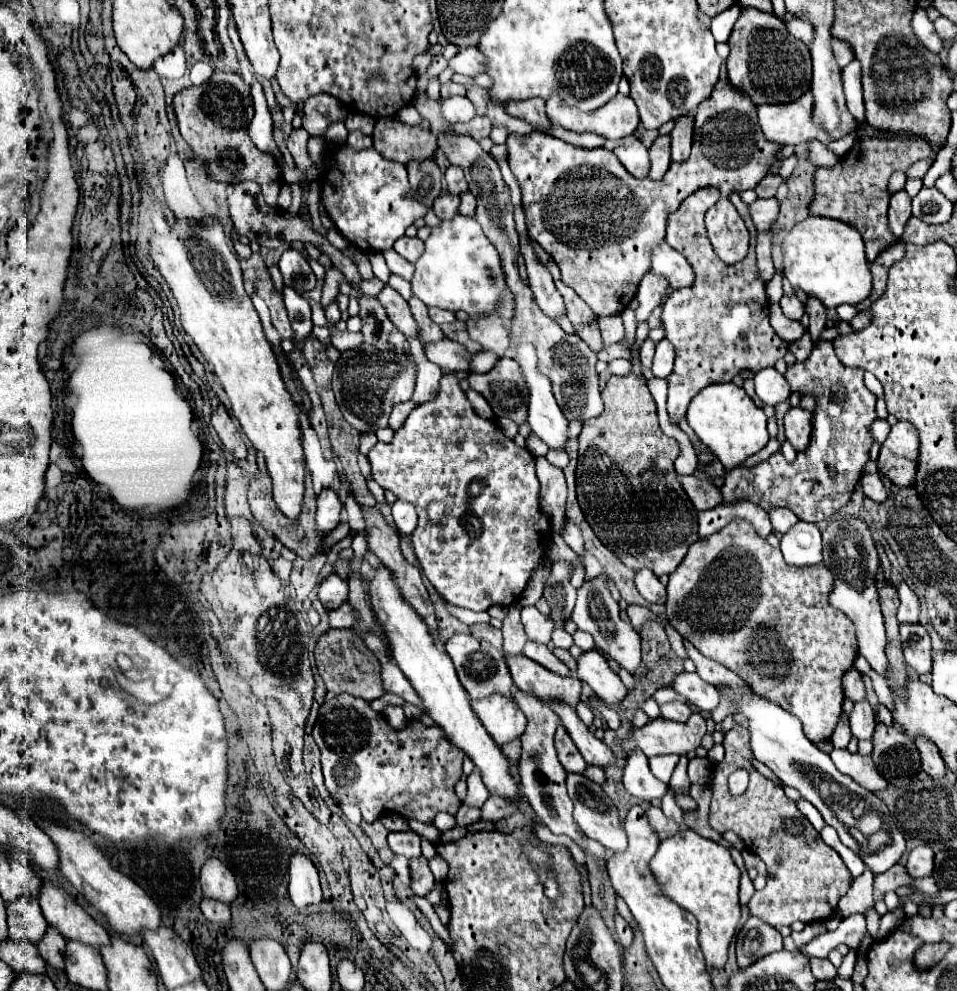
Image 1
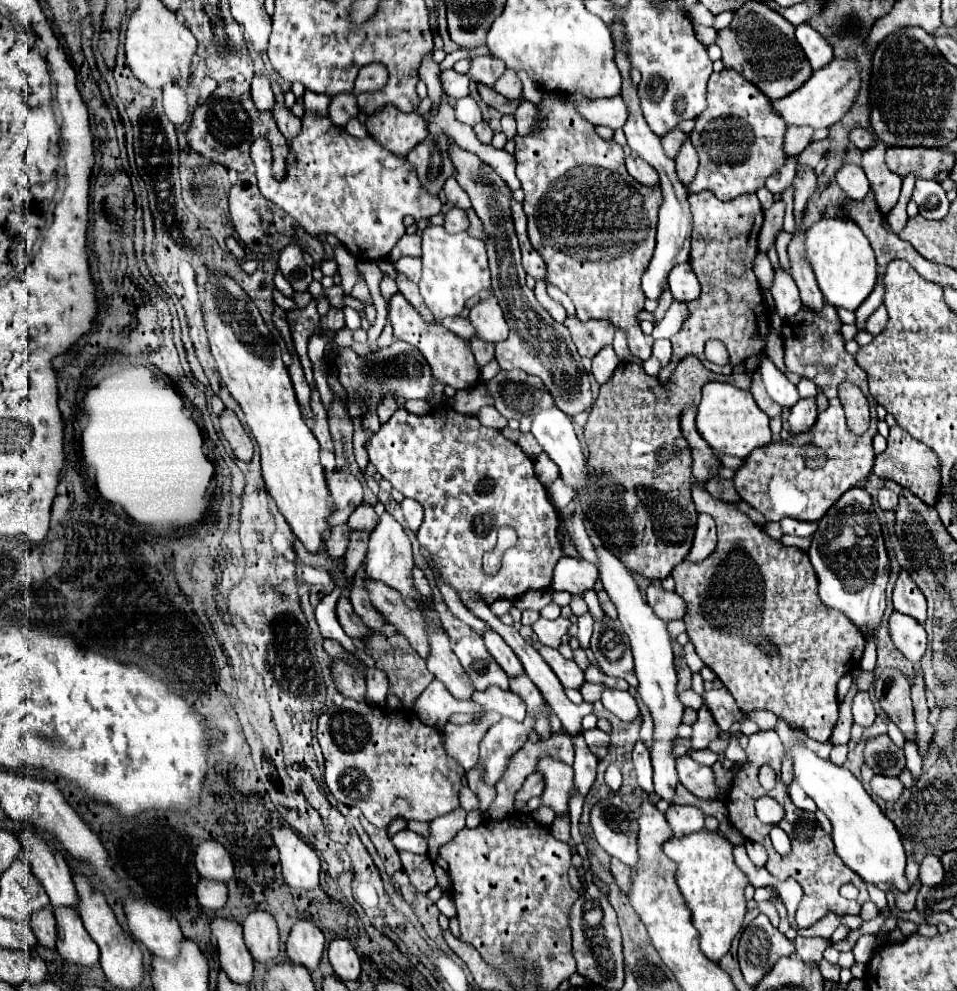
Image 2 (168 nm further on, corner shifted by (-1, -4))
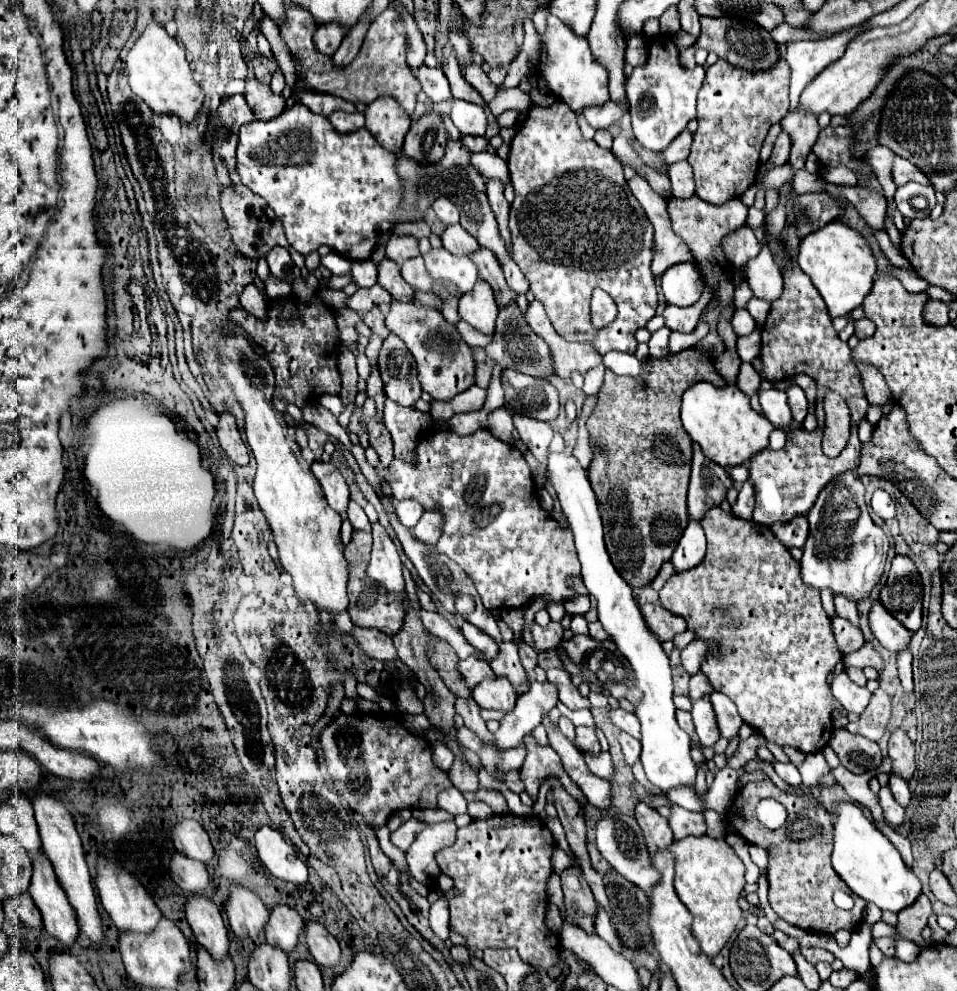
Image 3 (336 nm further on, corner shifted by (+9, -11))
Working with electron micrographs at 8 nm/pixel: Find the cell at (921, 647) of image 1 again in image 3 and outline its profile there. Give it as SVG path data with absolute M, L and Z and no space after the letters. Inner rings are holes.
M875 602L871 606L869 626L871 626L875 638L881 642L883 648L887 648L891 652L899 652L899 650L907 648L909 630L903 628L903 624L899 620L895 620L881 602Z

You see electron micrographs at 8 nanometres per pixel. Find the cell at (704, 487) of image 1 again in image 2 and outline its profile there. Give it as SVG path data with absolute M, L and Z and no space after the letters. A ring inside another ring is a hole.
M701 483L691 485L691 495L697 513L715 517L719 531L717 547L707 559L699 563L685 559L671 573L675 579L675 593L687 603L683 623L697 655L729 689L739 709L773 711L777 717L803 727L811 739L819 743L829 741L837 723L837 681L859 665L865 649L865 635L847 617L821 605L817 593L819 581L803 549L783 547L781 541L773 541L745 513L733 509L731 503L715 499Z

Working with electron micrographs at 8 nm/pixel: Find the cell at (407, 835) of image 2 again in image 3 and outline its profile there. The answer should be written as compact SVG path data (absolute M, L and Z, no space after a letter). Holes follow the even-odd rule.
M409 818L401 828L397 828L393 834L391 834L391 842L401 848L403 852L407 852L407 848L411 846L411 842L415 840L415 836L425 828L427 824L425 822L419 822L417 818Z

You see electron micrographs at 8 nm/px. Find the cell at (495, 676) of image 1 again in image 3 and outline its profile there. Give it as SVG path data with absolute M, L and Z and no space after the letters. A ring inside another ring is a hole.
M471 656L467 660L459 662L459 672L463 674L469 688L475 688L483 680L493 680L495 678L491 666L485 660L477 660L477 658L471 658Z

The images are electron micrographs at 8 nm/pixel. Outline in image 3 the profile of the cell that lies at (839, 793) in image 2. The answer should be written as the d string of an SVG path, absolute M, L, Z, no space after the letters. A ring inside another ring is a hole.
M843 802L835 804L833 812L835 826L835 848L833 848L833 868L843 878L843 882L851 888L853 894L863 898L865 902L873 902L881 910L901 912L911 906L921 894L919 878L907 868L897 848L867 820L863 810L855 804Z

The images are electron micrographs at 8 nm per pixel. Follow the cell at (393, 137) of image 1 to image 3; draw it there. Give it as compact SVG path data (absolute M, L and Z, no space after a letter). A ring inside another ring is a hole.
M381 96L379 100L371 102L367 106L365 120L365 128L379 140L379 144L383 144L383 148L391 150L393 154L401 152L411 118L393 96Z

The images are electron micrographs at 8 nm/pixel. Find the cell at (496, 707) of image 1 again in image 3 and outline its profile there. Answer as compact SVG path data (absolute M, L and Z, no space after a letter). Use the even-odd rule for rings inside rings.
M495 678L495 680L483 680L473 688L473 700L481 708L493 708L511 712L517 700L517 692L509 684L507 678Z

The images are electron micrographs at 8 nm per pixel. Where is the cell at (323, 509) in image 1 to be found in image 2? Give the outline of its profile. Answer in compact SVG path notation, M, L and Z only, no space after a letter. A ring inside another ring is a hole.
M331 471L325 477L329 493L333 497L333 511L327 517L327 521L331 527L343 525L349 519L349 515L357 509L357 505L361 505L361 483L349 471Z

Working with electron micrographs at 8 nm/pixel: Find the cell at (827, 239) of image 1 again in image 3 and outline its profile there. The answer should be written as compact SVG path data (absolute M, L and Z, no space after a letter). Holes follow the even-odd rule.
M833 220L811 236L803 238L799 244L797 262L823 296L831 318L847 316L851 310L859 308L865 296L871 292L877 276L877 260L871 252L869 242L859 230L849 228L841 220Z

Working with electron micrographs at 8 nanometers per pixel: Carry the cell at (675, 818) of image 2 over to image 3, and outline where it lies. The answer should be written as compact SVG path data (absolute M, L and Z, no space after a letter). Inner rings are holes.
M675 804L671 806L669 824L673 828L675 840L683 840L687 836L703 836L707 832L705 818L701 812L689 812L689 810L683 810L681 806L675 806Z

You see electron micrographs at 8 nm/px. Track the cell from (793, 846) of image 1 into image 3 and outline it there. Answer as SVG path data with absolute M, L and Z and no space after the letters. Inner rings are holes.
M771 780L765 782L749 782L735 798L727 820L731 828L741 834L749 844L757 844L763 848L771 848L767 878L769 878L769 904L779 914L779 918L787 920L791 926L819 932L819 934L835 934L837 930L853 930L865 910L865 900L853 896L853 910L839 910L831 896L835 890L843 890L849 894L847 884L839 878L839 874L831 866L833 852L833 820L831 814L817 800L807 800L795 794L787 794L779 790ZM763 798L775 798L787 808L787 822L777 828L765 828L755 814L755 806Z

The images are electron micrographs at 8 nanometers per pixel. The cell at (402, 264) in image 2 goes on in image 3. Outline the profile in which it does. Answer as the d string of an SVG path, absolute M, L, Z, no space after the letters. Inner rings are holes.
M417 256L417 258L407 260L407 262L401 266L401 274L403 274L405 282L407 282L411 288L415 288L415 290L425 290L425 292L431 290L431 276L427 274L423 256Z

